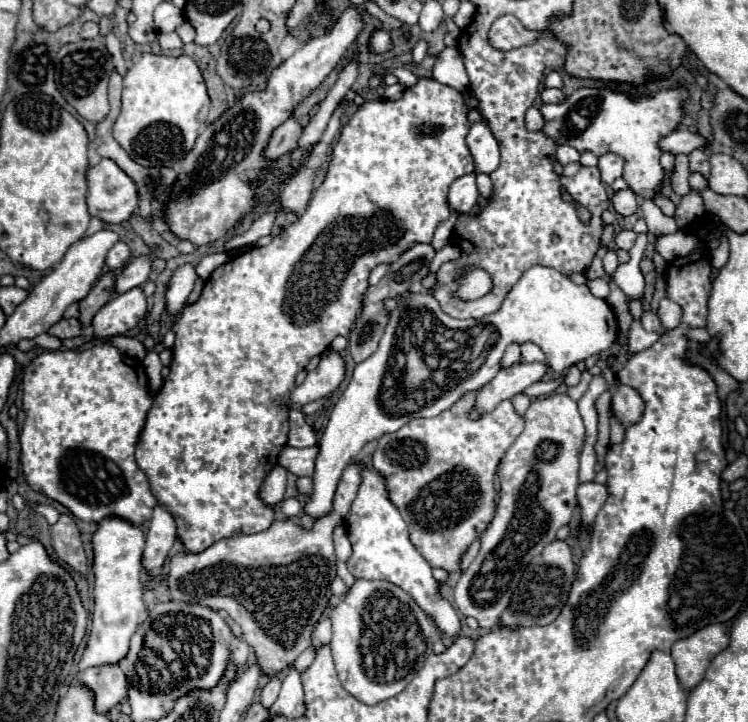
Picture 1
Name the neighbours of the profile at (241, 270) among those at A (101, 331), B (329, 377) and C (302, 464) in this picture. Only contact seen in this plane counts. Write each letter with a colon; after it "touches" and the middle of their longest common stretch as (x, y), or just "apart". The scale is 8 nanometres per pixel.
A: apart
B: touches (289, 398)
C: touches (280, 452)

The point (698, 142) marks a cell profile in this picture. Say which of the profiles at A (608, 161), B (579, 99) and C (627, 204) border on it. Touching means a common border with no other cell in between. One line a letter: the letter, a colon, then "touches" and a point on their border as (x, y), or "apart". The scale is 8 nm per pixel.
A: apart
B: touches (665, 136)
C: apart

